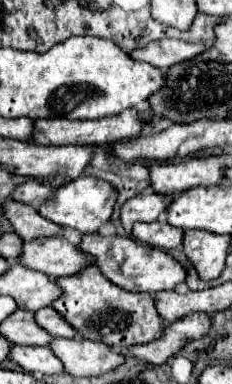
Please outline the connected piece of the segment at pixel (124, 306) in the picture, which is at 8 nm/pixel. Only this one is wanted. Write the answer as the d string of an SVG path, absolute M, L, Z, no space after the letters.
M91 265L69 277L51 277L61 287L61 297L51 307L77 331L79 339L103 341L113 351L127 345L141 345L157 339L163 333L163 321L155 311L155 301L149 293L131 293L103 279L101 271Z

